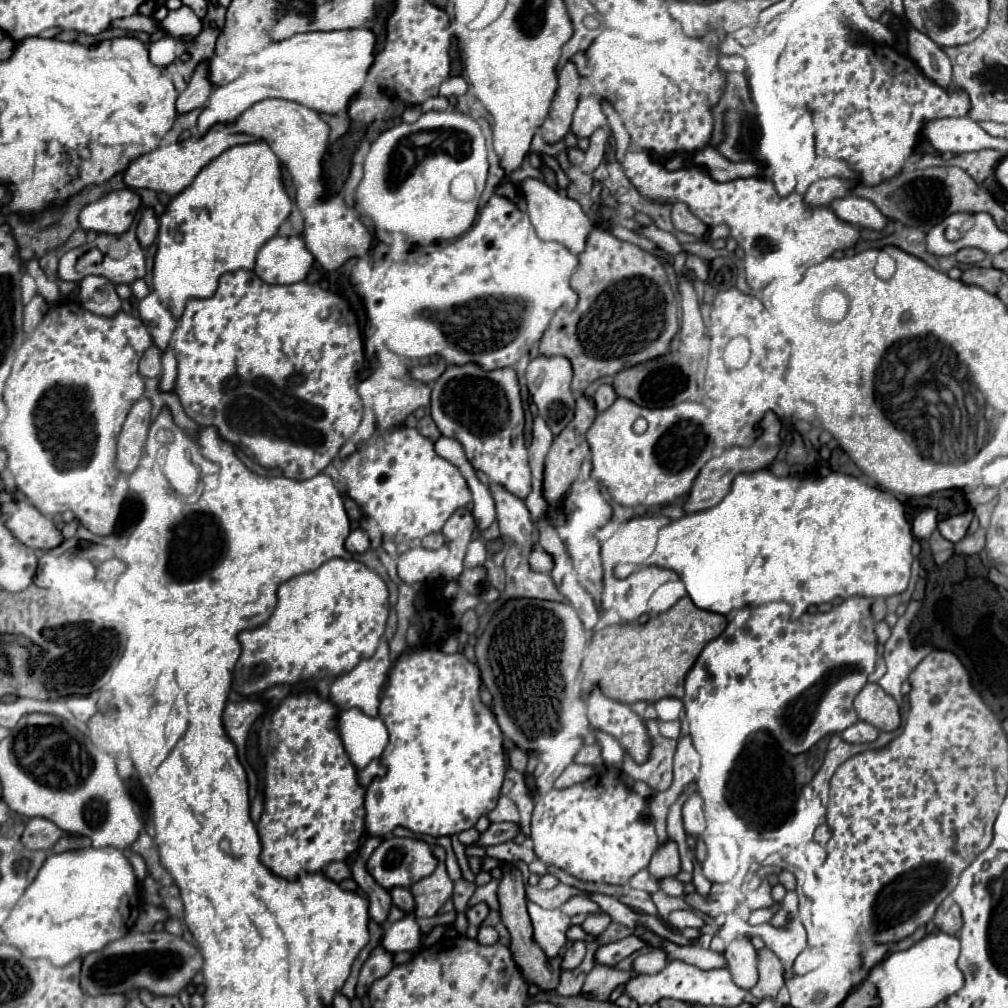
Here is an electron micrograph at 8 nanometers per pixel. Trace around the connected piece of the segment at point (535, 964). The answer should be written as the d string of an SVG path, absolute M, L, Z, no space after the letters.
M504 866L504 876L500 880L500 888L498 888L498 900L500 900L500 916L504 926L510 930L512 940L510 940L510 950L514 954L514 960L522 972L522 976L540 986L542 990L552 990L558 986L560 980L560 960L548 960L548 956L542 952L542 948L534 942L532 938L532 922L530 916L526 912L526 896L524 896L524 880L520 878L520 872L512 866L512 870L508 870L510 866Z

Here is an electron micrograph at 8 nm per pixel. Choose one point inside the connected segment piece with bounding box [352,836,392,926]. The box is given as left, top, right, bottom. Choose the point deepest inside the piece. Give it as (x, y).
(380, 901)

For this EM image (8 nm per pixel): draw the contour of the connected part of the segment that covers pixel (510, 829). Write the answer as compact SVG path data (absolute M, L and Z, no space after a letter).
M500 822L500 824L490 824L490 828L486 832L480 834L478 838L478 846L494 846L494 844L502 844L508 842L512 838L516 838L520 834L518 824L512 822Z

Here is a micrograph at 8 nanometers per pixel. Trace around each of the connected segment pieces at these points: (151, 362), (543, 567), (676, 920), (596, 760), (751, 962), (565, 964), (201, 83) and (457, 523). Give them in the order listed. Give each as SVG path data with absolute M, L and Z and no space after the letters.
M150 346L140 360L140 374L144 378L158 378L162 372L160 358L162 358L162 352L156 346Z
M534 542L532 552L528 557L531 569L536 572L550 572L554 568L554 560L552 556L538 549L538 542Z
M676 910L676 912L672 912L672 914L668 916L666 922L668 922L668 926L674 928L674 930L684 930L684 928L688 928L688 926L692 926L692 928L704 926L704 920L702 920L700 916L696 916L694 912L690 912L690 910Z
M598 744L582 746L580 752L576 754L574 762L576 762L576 764L590 764L590 766L600 764L600 762L602 762L602 758L600 758L600 746L598 746Z
M738 938L732 940L724 952L728 964L730 964L730 972L734 982L740 988L752 988L758 982L758 970L756 970L756 950L750 942L750 938Z
M576 940L564 954L564 960L562 960L562 968L564 970L572 970L576 968L582 960L584 960L584 954L586 954L586 942L584 940Z
M202 62L196 68L188 88L178 96L176 112L186 114L196 108L202 108L206 104L206 98L210 96L210 90L212 90L212 84L208 82L208 62Z
M468 508L456 510L446 520L446 524L442 528L442 534L446 536L452 554L456 554L460 558L466 554L466 548L468 548L470 540L474 538L474 528L476 528L476 522L474 522L474 516Z

